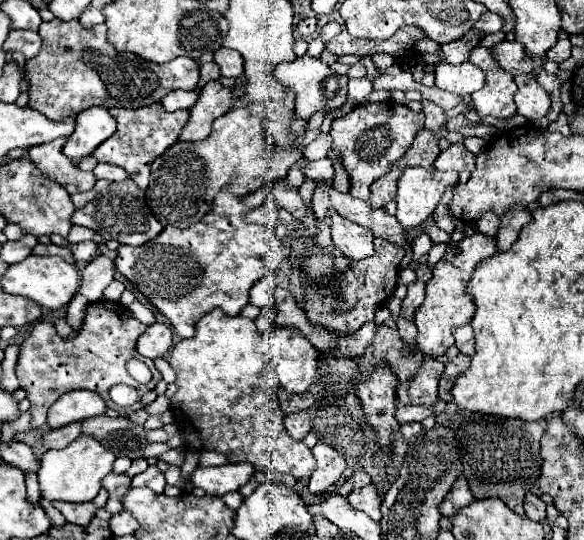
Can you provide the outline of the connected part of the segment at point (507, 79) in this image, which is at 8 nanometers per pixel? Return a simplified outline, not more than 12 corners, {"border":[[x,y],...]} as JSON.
{"border":[[474,47],[470,63],[486,75],[472,95],[478,115],[516,115],[516,83],[494,63],[488,47]]}

